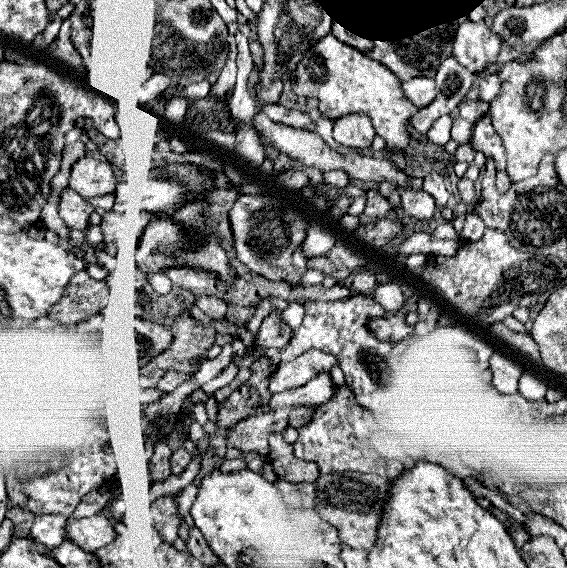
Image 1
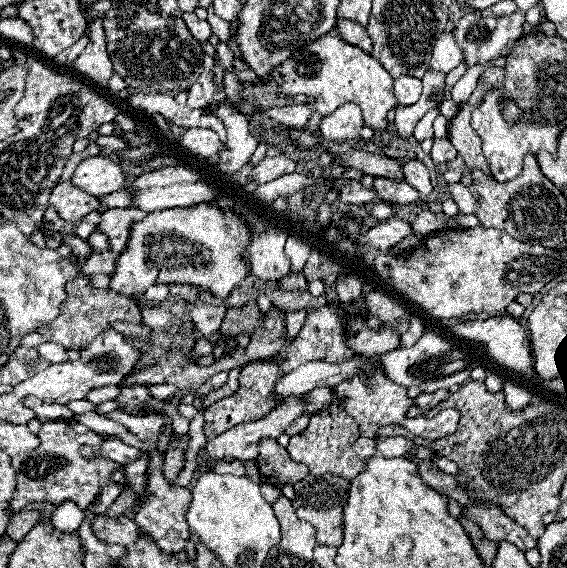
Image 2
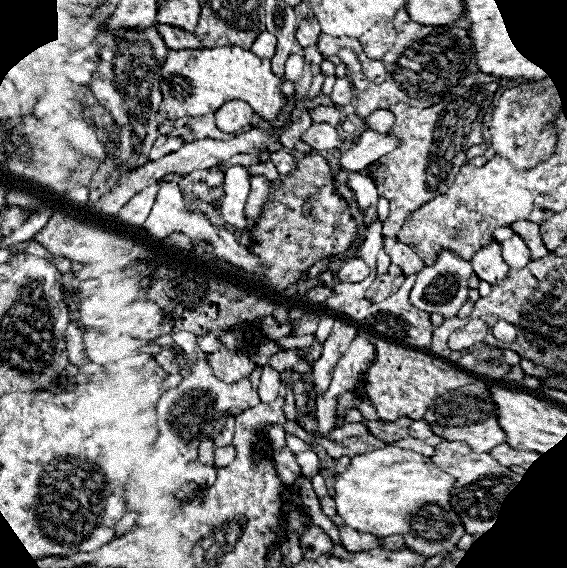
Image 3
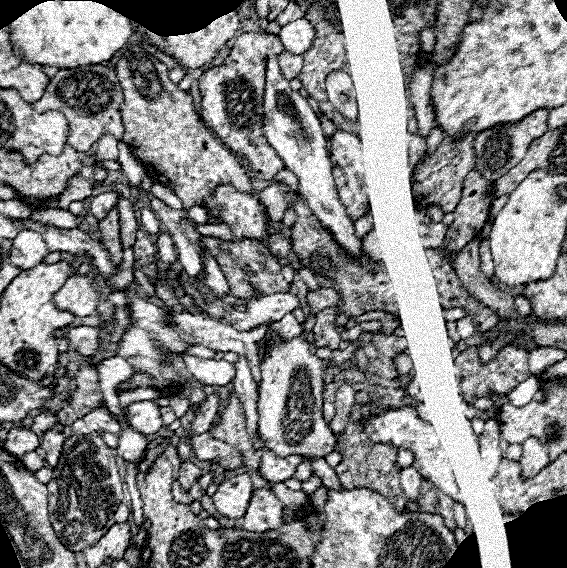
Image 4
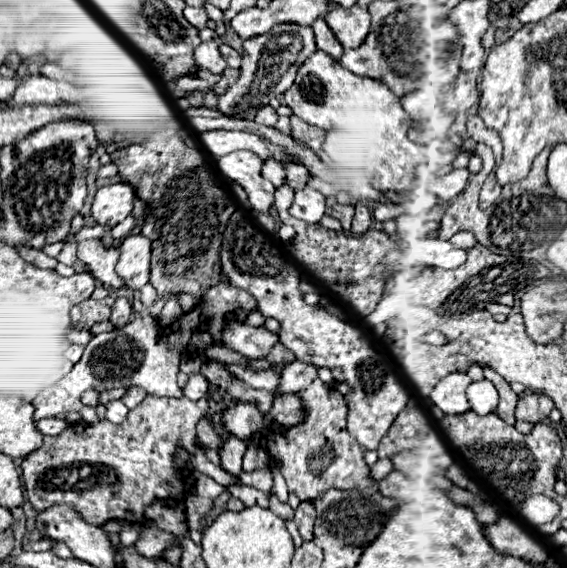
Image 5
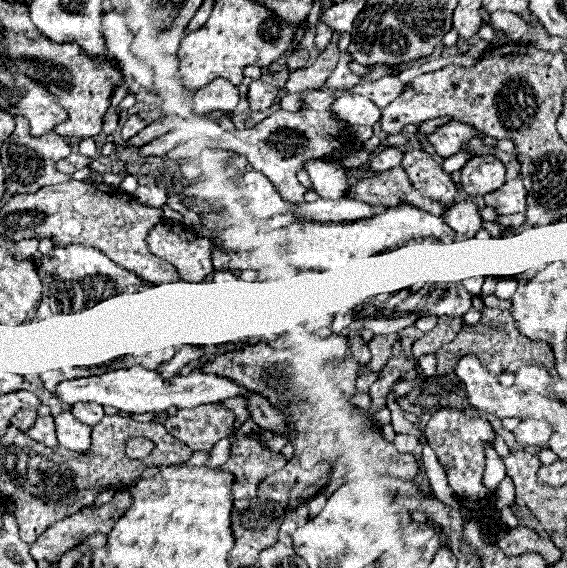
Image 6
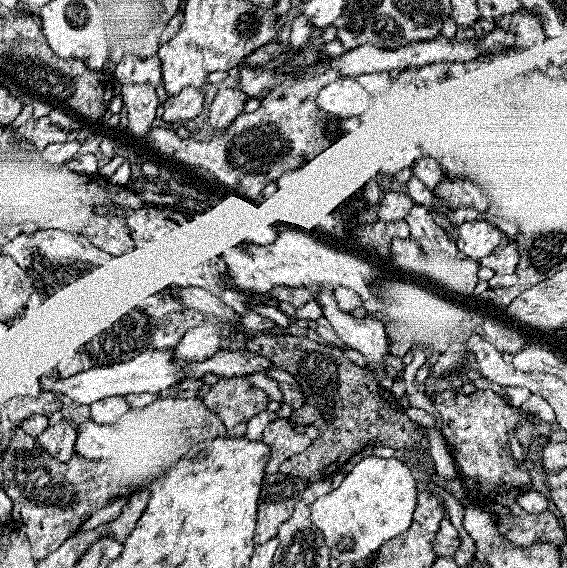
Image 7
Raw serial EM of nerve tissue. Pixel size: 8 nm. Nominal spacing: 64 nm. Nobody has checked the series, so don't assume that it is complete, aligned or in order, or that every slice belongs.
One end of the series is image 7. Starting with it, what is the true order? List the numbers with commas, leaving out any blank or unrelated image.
7, 6, 4, 2, 1, 3, 5

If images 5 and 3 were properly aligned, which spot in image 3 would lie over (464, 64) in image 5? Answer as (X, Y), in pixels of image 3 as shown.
(295, 7)

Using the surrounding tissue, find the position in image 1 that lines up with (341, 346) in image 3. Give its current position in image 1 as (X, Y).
(300, 375)

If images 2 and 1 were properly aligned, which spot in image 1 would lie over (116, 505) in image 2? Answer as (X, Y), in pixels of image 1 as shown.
(101, 505)

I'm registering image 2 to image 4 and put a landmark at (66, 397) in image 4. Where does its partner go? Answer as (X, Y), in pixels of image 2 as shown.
(246, 75)

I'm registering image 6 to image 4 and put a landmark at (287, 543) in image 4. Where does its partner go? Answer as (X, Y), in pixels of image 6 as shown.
(537, 211)

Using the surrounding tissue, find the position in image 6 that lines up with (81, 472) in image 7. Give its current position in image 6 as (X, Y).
(67, 464)

